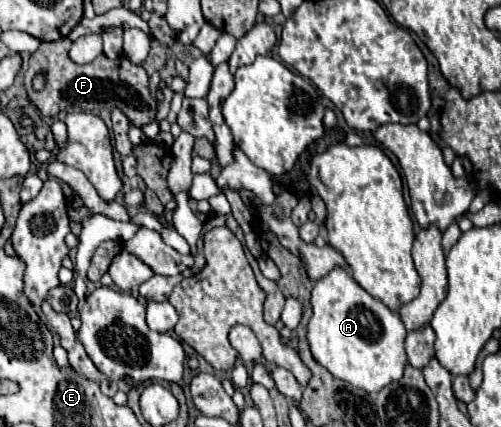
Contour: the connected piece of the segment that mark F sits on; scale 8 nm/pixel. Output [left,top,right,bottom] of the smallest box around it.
[24,37,158,127]

